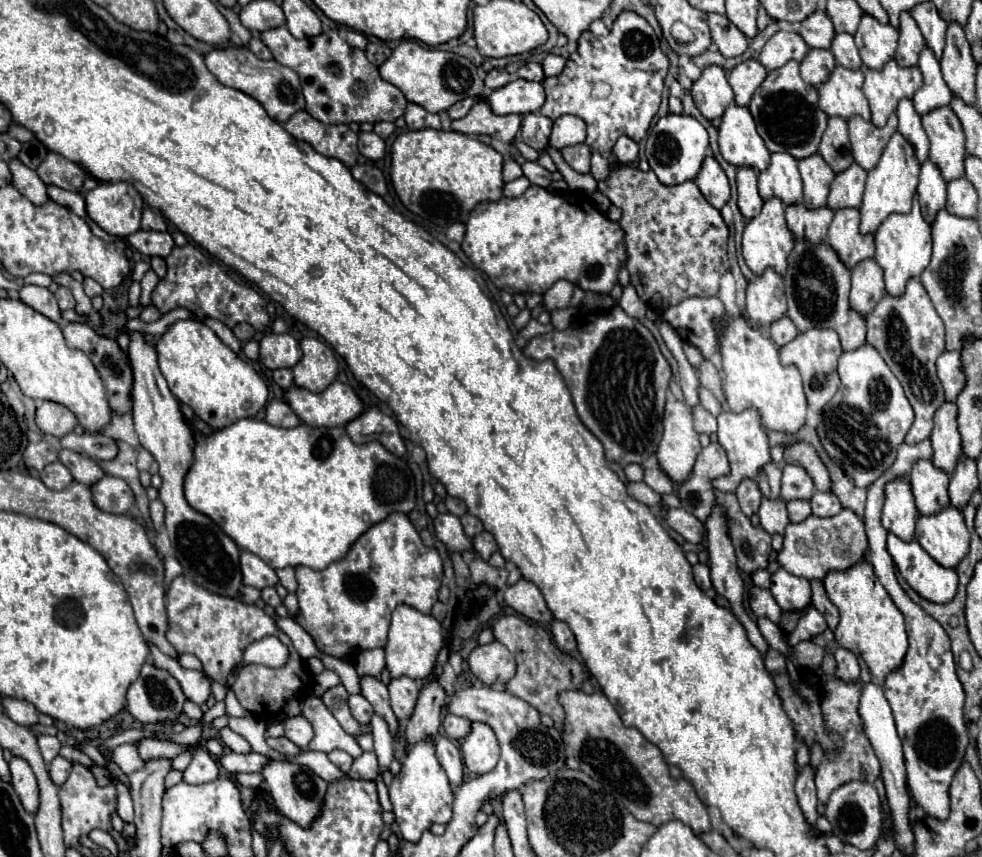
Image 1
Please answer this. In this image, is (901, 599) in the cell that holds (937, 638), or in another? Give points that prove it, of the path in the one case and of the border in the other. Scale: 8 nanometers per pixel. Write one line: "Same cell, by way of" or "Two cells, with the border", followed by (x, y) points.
Same cell, by way of (939, 636), (920, 619)

